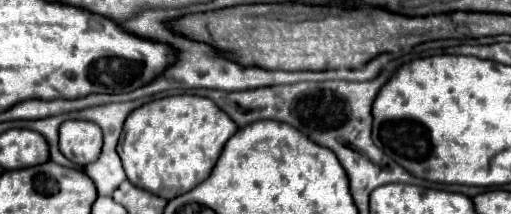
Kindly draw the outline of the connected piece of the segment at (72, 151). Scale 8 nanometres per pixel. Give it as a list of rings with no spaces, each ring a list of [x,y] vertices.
[[[68,120],[60,126],[60,152],[78,166],[88,166],[102,152],[102,130],[86,120]]]

